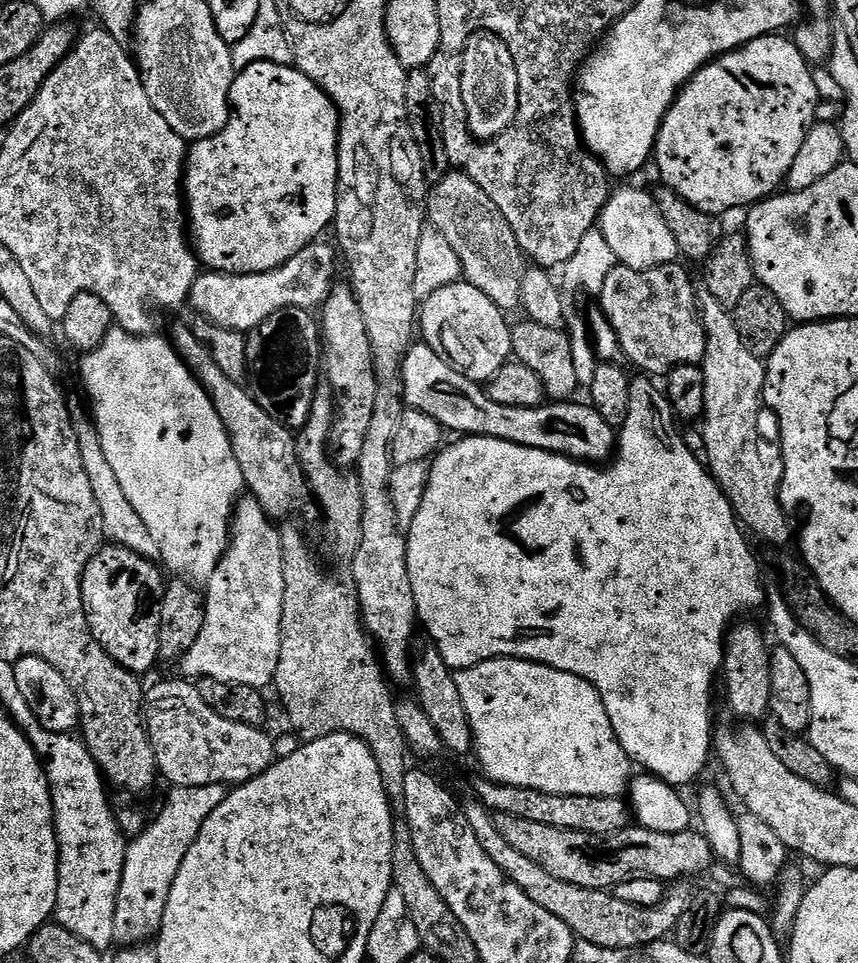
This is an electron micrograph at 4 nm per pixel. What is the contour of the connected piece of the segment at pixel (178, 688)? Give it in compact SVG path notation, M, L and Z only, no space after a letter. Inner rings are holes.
M187 679L164 680L151 689L144 697L144 719L148 730L148 740L156 755L156 766L161 777L169 780L169 785L178 787L210 786L223 784L239 786L247 780L258 778L277 759L278 752L272 749L272 740L260 726L239 724L222 718L202 698L200 688Z

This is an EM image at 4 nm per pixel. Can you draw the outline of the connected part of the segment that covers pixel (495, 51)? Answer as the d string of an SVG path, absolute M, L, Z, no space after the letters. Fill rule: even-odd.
M476 32L470 37L461 54L461 80L466 118L475 139L492 140L512 125L519 106L518 70L503 41L488 32Z

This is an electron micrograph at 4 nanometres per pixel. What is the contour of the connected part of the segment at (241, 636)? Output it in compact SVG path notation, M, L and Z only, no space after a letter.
M245 495L236 501L226 554L206 585L202 634L198 634L198 642L179 660L178 668L185 672L181 673L196 682L267 689L267 684L269 687L275 681L278 670L285 594L280 528L253 496Z

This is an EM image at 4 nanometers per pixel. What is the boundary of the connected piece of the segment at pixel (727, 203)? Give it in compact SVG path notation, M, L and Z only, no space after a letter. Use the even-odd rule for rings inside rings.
M780 34L763 36L757 40L751 40L749 44L743 44L735 52L727 52L725 56L713 60L711 64L706 65L699 72L695 72L692 79L676 93L676 100L665 114L662 126L656 135L654 157L658 169L661 170L660 180L667 187L674 189L683 200L690 202L690 206L719 217L720 212L732 212L735 208L744 210L751 205L760 203L761 200L768 199L787 181L790 166L794 166L794 158L798 158L798 150L802 150L802 142L806 142L806 134L812 125L817 123L816 99L819 98L820 92L816 89L816 80L812 77L813 69L810 67L808 59L798 51L791 39L783 40L784 38Z

